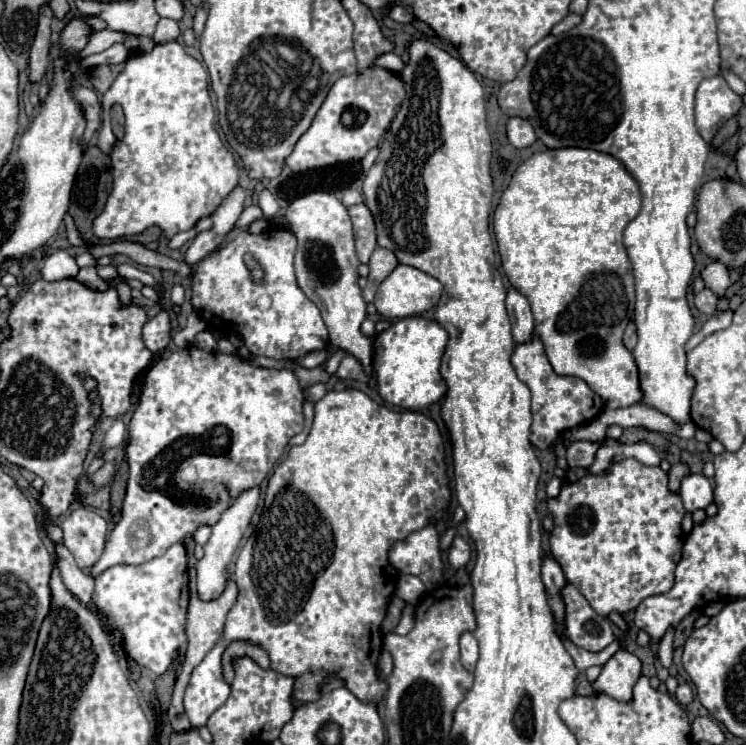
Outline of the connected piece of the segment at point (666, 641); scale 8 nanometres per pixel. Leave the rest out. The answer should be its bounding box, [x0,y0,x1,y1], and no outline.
[658,627,674,669]

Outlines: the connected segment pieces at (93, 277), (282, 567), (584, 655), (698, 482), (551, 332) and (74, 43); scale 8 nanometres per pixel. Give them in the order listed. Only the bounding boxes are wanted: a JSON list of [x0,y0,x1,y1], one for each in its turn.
[[76,267,112,291],[184,389,450,727],[563,637,621,671],[680,475,712,513],[493,149,642,407],[60,17,92,53]]

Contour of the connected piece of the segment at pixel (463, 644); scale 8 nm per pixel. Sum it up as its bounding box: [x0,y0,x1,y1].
[460,631,478,671]

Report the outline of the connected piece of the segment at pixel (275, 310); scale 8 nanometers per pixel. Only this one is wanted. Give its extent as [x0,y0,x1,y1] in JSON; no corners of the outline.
[192,229,328,359]

